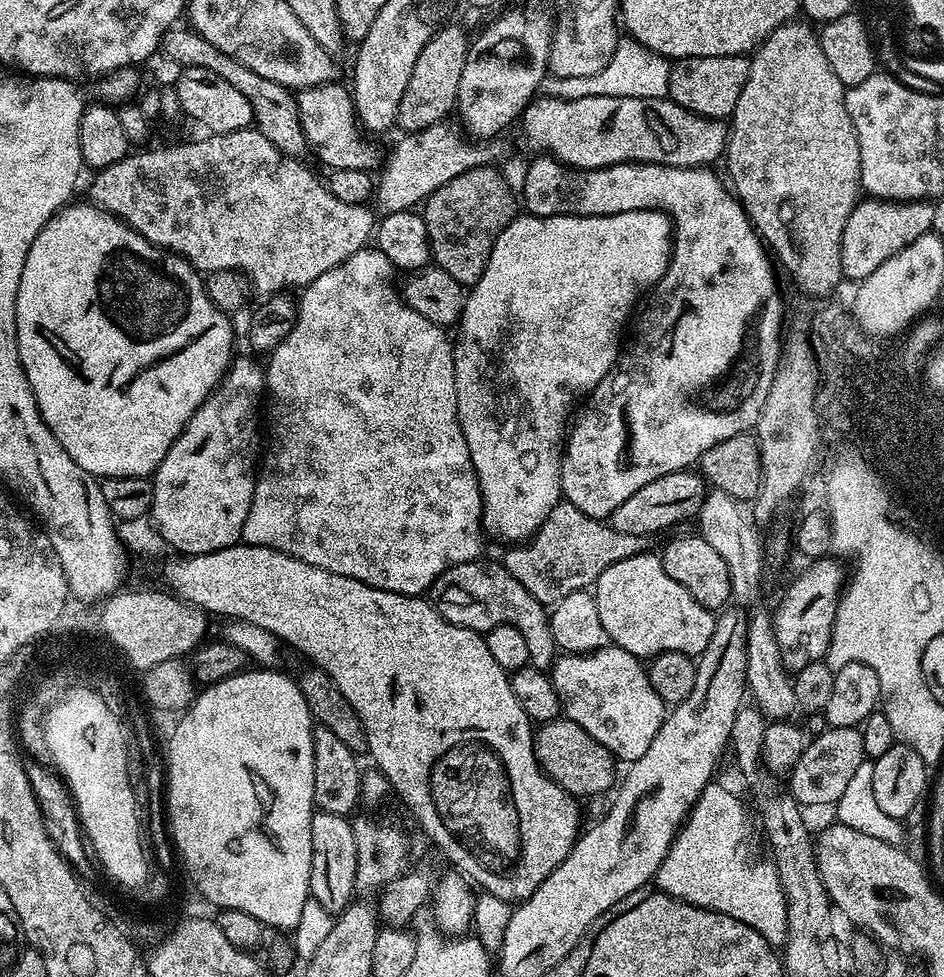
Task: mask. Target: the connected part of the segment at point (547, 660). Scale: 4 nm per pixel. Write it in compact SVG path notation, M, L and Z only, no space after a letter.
M477 558L471 560L469 564L455 564L453 568L446 569L432 583L430 589L431 604L439 610L440 617L444 620L449 620L451 624L457 624L481 634L494 630L503 624L509 624L522 630L522 638L526 638L526 646L530 649L531 667L551 669L552 665L556 663L558 649L554 642L549 609L540 604L538 598L534 598L534 594L530 594L530 590L526 590L526 586L522 586L522 582L518 582L518 578L514 578L514 574L506 571L503 563L483 564L482 561L483 559Z

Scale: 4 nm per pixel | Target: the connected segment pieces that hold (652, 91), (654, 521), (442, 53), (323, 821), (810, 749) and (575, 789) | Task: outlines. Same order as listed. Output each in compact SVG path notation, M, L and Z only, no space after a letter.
M635 42L617 43L610 62L598 70L598 74L586 74L586 78L562 78L552 76L545 79L542 92L545 96L553 96L559 100L574 98L594 98L595 96L613 96L614 98L658 98L668 96L668 83L672 73L672 64L665 57L649 52Z
M685 470L671 472L662 478L654 478L654 482L646 482L642 490L637 490L614 510L610 523L614 530L622 534L638 534L648 536L652 532L664 532L675 526L679 520L688 520L699 513L706 495L706 481L699 471Z
M446 24L422 48L396 115L397 127L401 127L403 133L417 132L441 123L447 117L445 115L455 109L458 83L465 69L469 43L469 36L460 27Z
M313 811L310 822L310 842L312 843L312 869L310 870L310 896L333 914L339 914L353 903L352 891L357 891L356 871L358 870L358 850L354 847L354 830L348 816L329 812Z
M825 727L821 736L816 736L807 741L804 753L796 760L796 765L790 769L792 785L790 791L796 803L801 806L807 804L829 804L835 805L842 798L846 786L857 773L858 766L866 761L862 734L859 727L855 728L833 728Z
M557 718L539 725L534 732L536 761L540 769L554 782L577 798L600 796L608 787L617 783L618 761L602 742L598 742L578 726L578 722L567 718Z

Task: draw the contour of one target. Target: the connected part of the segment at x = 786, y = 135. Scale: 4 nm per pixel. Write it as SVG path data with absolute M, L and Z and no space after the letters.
M791 20L785 24L777 27L765 41L763 41L758 48L755 49L751 60L749 61L748 74L746 85L742 88L742 94L739 95L738 102L736 103L735 110L730 117L730 129L728 136L728 145L725 148L724 162L728 164L728 172L732 178L730 179L731 187L734 189L734 195L737 200L740 201L744 206L744 213L748 216L748 219L752 221L752 225L756 227L757 232L760 233L765 245L770 249L771 255L775 257L778 261L780 259L780 264L785 268L786 271L792 275L792 280L805 292L808 296L820 296L820 298L827 298L838 286L840 280L842 279L840 275L840 247L842 246L842 230L846 230L846 218L850 218L853 208L856 207L858 203L858 185L860 183L860 155L858 154L858 142L856 131L853 129L852 120L849 117L849 112L846 110L845 106L845 91L846 86L841 82L838 76L835 74L834 70L830 67L830 62L826 59L826 54L822 51L822 46L820 44L819 35L813 30L813 32L808 28L810 27L807 23L800 24L798 20Z

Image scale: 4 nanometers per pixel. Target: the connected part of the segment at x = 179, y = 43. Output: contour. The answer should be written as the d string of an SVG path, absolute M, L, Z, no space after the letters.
M191 26L171 28L164 36L162 52L178 62L183 69L205 68L226 78L226 82L230 82L230 86L234 86L234 90L240 91L250 102L252 119L257 132L261 132L279 152L285 152L287 156L304 158L304 155L309 155L308 139L302 130L293 89L279 85L278 82L264 78L253 70L247 69L246 66L240 65L230 55L212 46L202 34L196 32Z

